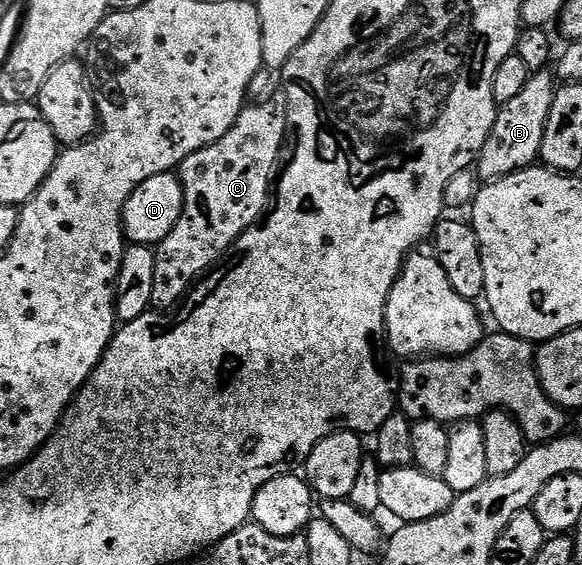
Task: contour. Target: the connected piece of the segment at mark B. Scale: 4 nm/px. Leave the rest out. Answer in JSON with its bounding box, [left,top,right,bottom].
[474,70,558,180]

